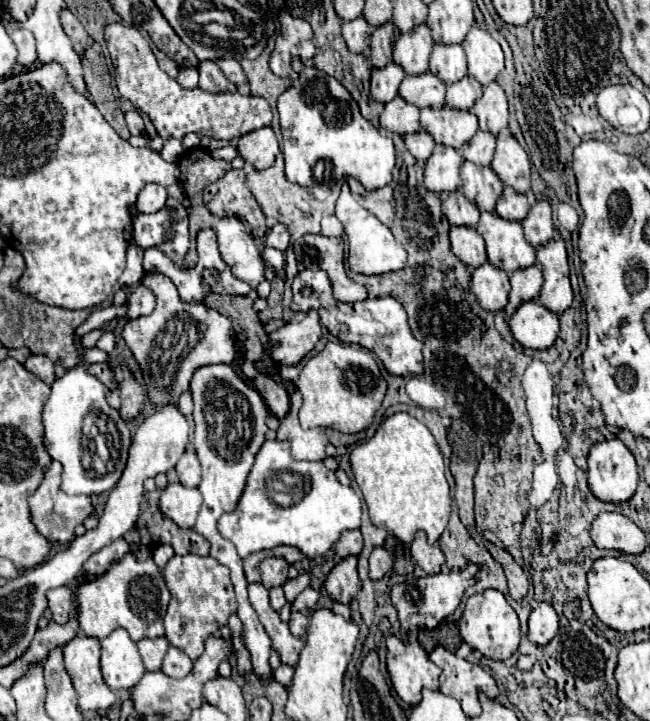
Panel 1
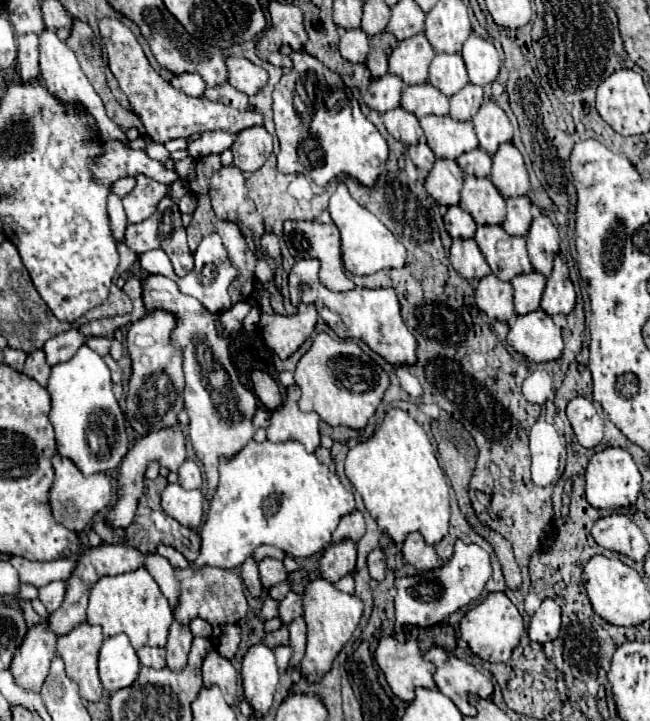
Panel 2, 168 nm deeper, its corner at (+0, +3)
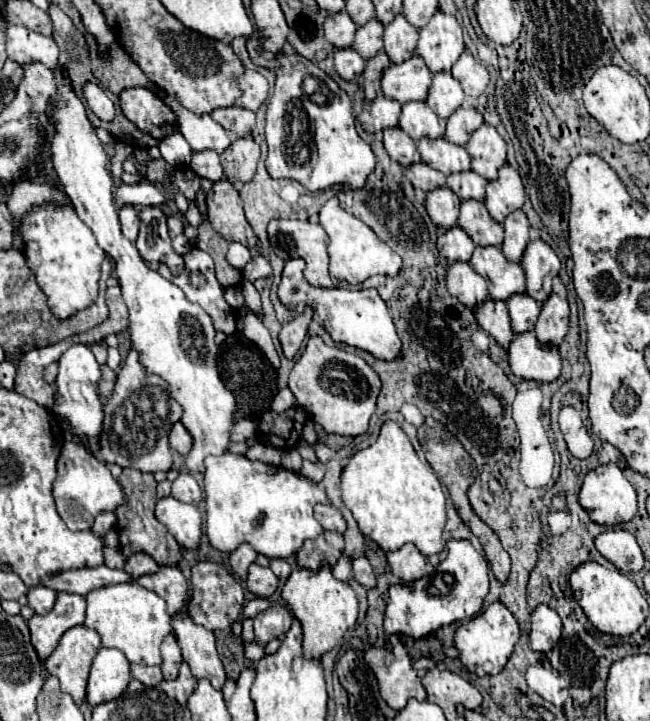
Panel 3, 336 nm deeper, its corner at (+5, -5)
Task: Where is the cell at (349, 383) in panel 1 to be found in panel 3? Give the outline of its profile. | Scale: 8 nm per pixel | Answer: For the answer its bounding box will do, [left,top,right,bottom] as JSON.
[289,336,381,436]

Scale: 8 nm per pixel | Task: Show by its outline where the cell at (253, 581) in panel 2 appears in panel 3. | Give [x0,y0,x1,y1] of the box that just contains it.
[229,544,257,578]

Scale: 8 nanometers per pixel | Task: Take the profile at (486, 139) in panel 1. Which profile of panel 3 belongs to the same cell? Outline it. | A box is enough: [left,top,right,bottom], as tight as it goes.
[447,170,487,200]

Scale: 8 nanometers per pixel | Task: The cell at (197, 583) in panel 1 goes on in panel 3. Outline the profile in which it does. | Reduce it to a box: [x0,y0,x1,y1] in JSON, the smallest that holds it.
[189,562,243,630]

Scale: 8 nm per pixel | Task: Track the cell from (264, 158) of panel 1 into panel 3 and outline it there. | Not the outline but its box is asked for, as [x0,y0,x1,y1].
[219,138,261,188]

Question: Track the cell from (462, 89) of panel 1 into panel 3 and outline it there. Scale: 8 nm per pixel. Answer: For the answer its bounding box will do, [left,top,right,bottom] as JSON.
[445,106,483,146]

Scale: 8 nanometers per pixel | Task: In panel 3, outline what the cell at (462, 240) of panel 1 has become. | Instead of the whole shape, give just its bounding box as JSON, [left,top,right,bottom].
[447,262,489,308]

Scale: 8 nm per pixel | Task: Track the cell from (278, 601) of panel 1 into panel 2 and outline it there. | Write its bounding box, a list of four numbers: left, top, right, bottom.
[260,596,278,620]

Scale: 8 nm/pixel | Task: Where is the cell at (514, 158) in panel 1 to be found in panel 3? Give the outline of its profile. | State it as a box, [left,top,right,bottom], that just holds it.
[485,164,525,222]

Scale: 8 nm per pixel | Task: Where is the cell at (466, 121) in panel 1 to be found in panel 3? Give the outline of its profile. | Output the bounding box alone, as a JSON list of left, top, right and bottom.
[417,138,471,176]

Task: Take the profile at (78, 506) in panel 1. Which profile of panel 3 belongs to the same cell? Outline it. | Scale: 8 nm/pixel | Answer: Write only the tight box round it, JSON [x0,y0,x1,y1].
[53,442,127,530]

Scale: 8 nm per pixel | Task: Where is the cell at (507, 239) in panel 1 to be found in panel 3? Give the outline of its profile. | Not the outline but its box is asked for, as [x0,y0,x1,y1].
[471,246,525,300]

